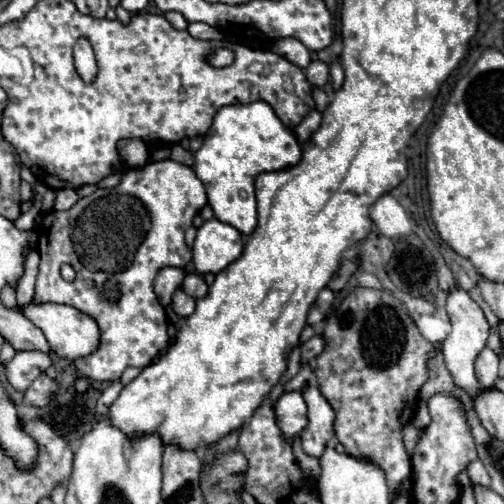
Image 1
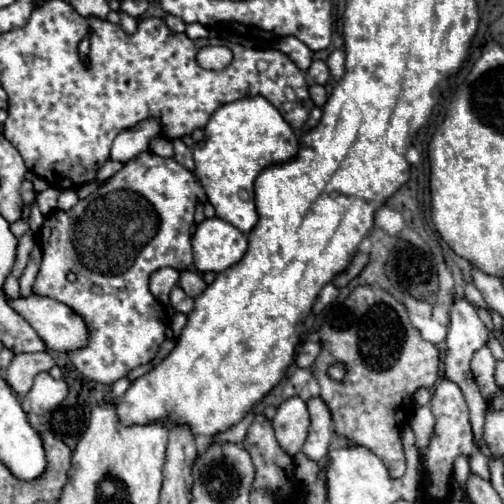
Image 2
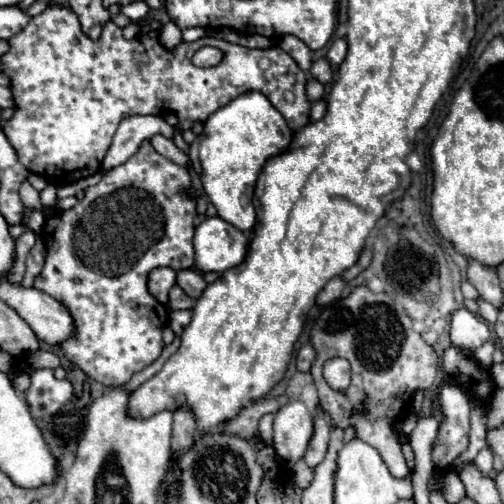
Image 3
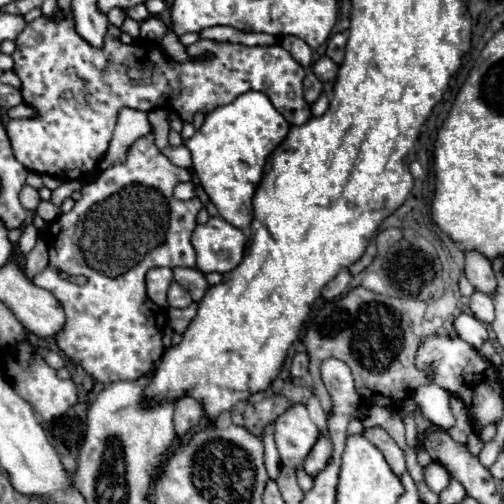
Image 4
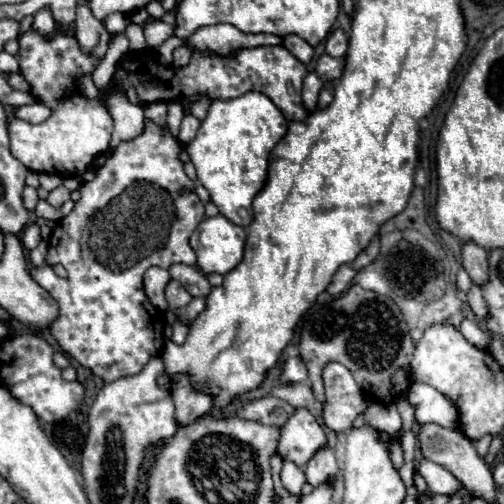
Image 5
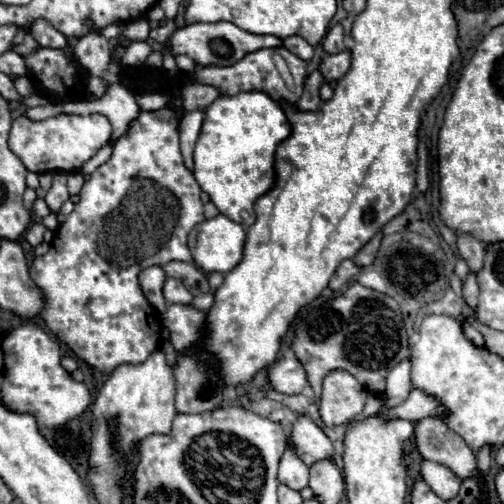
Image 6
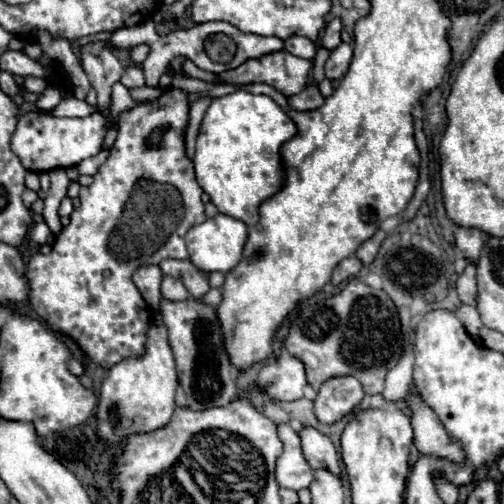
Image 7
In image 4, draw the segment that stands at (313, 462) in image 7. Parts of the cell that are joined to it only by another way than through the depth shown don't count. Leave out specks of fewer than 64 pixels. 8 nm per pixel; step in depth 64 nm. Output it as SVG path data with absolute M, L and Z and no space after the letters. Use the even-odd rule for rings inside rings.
M294 404L276 420L276 448L280 452L282 464L290 468L302 466L308 452L320 438L318 426L310 420L304 404Z

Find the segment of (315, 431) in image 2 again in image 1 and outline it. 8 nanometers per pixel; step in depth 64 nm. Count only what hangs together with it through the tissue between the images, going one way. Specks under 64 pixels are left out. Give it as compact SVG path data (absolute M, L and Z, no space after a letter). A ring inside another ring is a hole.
M304 388L304 400L308 404L308 426L302 432L302 448L308 456L320 458L326 442L334 436L334 410L328 404L328 400L324 400L324 396L320 394L318 388Z

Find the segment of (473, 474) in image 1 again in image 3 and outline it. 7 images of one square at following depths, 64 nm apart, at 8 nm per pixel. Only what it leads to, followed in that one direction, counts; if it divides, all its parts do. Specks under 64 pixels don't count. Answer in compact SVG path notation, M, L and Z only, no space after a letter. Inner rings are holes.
M484 448L484 450L480 450L480 452L478 452L478 456L476 456L474 464L476 464L484 474L492 476L492 474L494 474L494 472L492 472L492 460L494 460L492 450L490 450L490 448Z

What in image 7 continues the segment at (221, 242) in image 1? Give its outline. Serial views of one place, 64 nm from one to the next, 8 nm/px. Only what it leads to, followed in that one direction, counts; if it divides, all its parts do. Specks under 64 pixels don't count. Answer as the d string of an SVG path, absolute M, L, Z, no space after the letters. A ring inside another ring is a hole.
M216 214L212 218L208 218L206 222L188 230L186 248L190 254L190 262L206 274L210 274L210 272L224 272L226 274L240 262L246 238L248 238L248 230L242 220L236 220L226 214Z

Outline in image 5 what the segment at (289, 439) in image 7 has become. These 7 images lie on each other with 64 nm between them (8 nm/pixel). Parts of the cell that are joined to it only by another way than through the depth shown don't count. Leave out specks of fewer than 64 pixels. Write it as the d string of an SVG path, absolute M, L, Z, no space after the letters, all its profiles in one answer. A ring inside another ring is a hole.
M284 460L284 462L282 462L280 480L282 480L284 488L286 488L290 494L296 494L296 496L300 496L300 488L306 484L304 470L302 470L298 464L290 462L290 460Z

